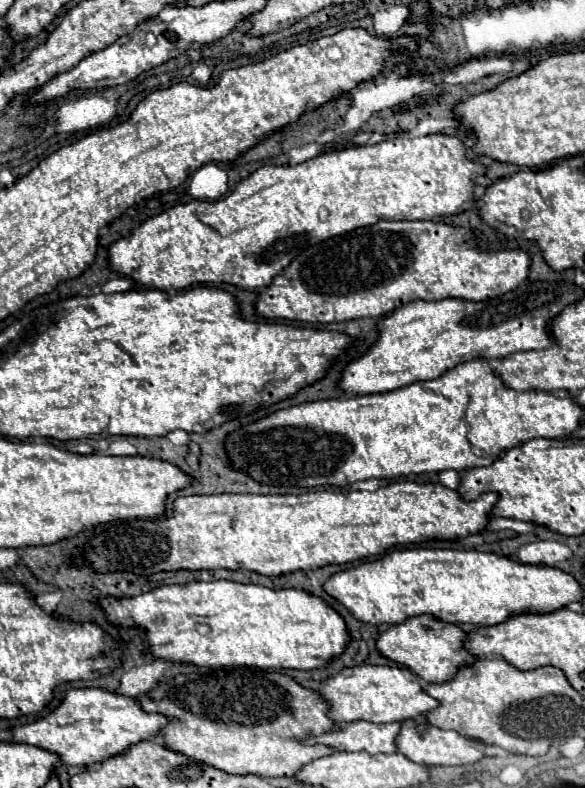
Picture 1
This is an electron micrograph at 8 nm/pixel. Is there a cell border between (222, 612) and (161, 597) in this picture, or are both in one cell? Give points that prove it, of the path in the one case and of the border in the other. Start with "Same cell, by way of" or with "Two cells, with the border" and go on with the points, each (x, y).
Same cell, by way of (195, 608), (187, 595)

